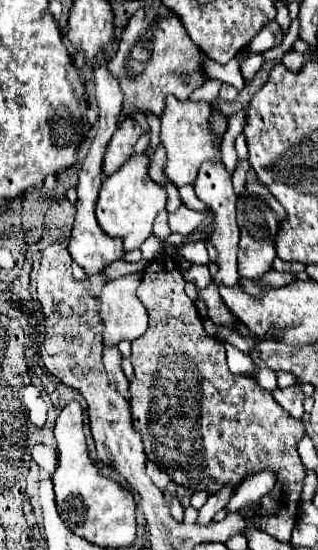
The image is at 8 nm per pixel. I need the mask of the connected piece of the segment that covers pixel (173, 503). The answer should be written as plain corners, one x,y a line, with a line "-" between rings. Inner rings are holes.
164,493
164,497
166,497
166,501
168,501
168,505
170,505
170,515
176,519
176,521
184,521
184,507
180,505
180,501
174,497
174,495
170,495
170,493

